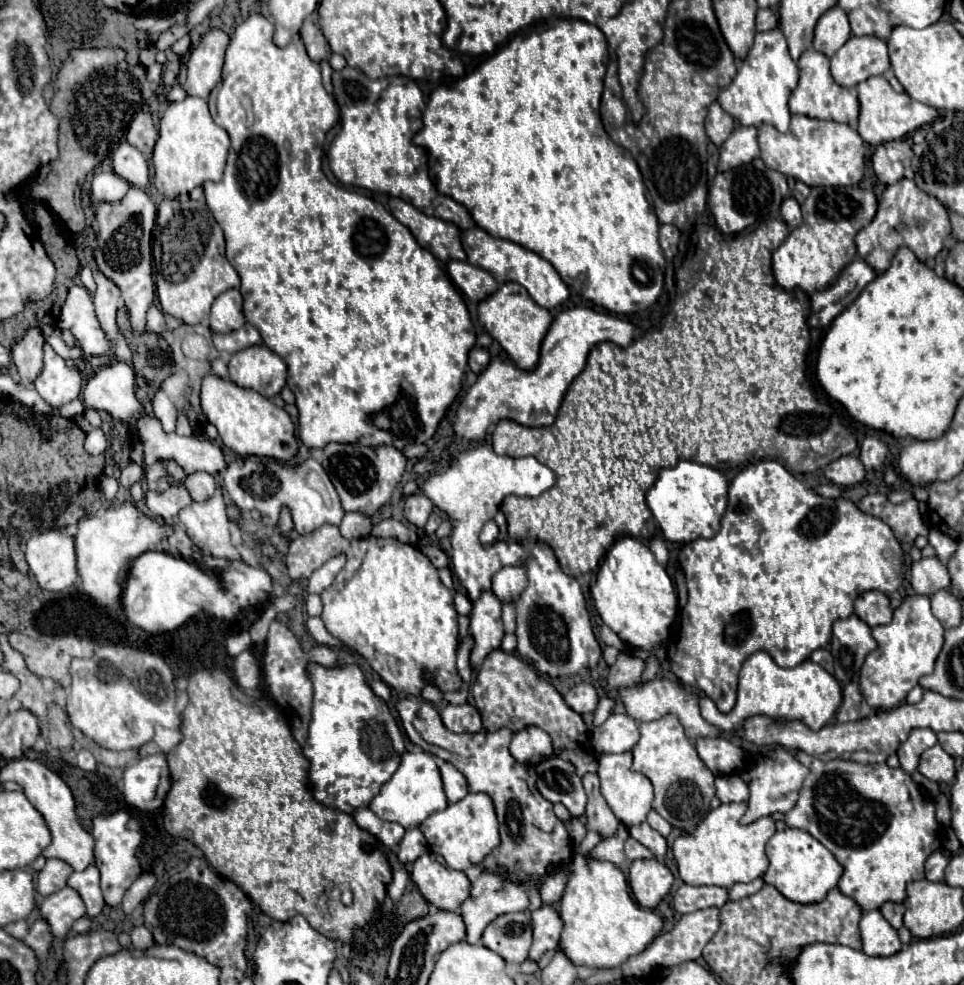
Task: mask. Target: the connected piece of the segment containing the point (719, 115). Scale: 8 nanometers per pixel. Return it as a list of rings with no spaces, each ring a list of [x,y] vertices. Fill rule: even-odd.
[[[712,103],[706,117],[706,133],[710,141],[716,147],[720,147],[722,141],[726,141],[726,137],[730,137],[732,131],[734,131],[734,119],[720,107],[720,103]]]

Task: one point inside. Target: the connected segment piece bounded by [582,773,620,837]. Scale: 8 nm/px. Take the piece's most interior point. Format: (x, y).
(600, 818)

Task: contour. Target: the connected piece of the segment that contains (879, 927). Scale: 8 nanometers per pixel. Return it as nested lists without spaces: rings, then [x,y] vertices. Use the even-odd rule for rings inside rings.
[[[878,909],[866,911],[860,919],[860,933],[862,933],[862,951],[866,955],[888,957],[902,949],[898,939],[898,931],[882,917]]]

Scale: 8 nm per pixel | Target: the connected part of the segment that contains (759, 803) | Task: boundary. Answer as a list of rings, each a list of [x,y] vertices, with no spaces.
[[[778,747],[778,749],[766,751],[762,755],[756,755],[754,763],[740,773],[740,777],[750,787],[748,811],[744,813],[740,823],[748,825],[748,823],[754,823],[756,819],[772,815],[772,813],[786,813],[786,811],[790,811],[796,805],[796,801],[798,801],[798,793],[802,789],[802,781],[806,779],[806,773],[808,773],[808,769],[802,763],[796,761],[792,751],[786,751],[786,749]]]

